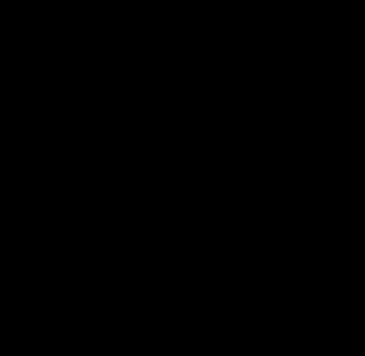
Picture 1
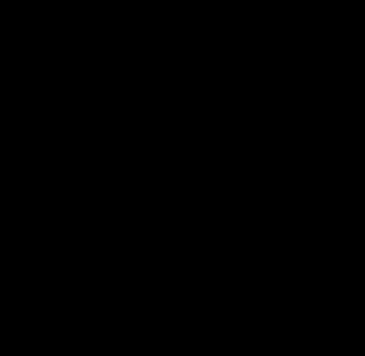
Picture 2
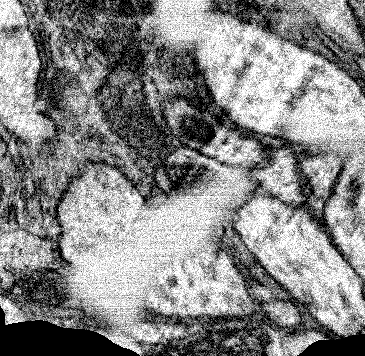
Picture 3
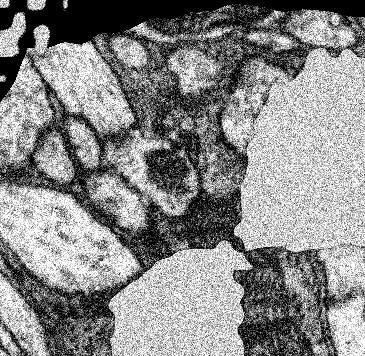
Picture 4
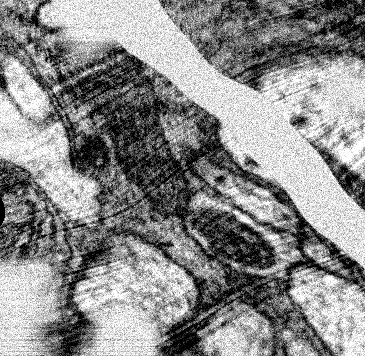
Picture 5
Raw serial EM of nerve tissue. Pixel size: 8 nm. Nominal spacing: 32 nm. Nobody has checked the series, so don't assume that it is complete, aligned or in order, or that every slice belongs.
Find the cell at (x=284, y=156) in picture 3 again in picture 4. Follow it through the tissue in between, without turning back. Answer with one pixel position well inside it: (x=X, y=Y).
(x=88, y=149)

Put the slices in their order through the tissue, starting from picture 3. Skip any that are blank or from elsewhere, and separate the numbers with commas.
3, 5, 4

